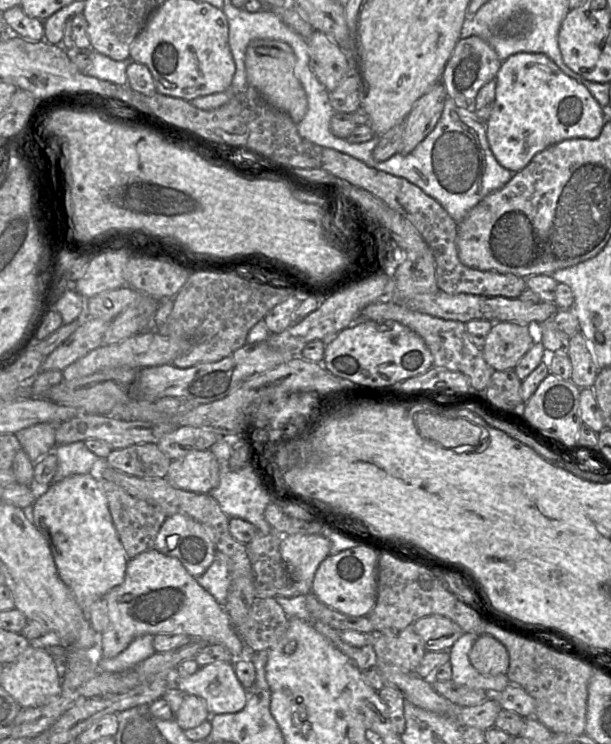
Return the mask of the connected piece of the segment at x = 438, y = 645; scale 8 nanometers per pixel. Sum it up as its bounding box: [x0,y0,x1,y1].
[413,614,464,652]

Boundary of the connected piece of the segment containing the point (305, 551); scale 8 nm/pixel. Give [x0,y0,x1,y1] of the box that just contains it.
[280,534,331,595]

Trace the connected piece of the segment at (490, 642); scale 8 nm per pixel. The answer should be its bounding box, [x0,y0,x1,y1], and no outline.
[469,634,510,676]

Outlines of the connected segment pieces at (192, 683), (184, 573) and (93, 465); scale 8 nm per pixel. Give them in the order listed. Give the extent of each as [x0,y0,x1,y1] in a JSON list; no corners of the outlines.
[[173,662,249,715],[99,548,251,659],[53,441,105,483]]

